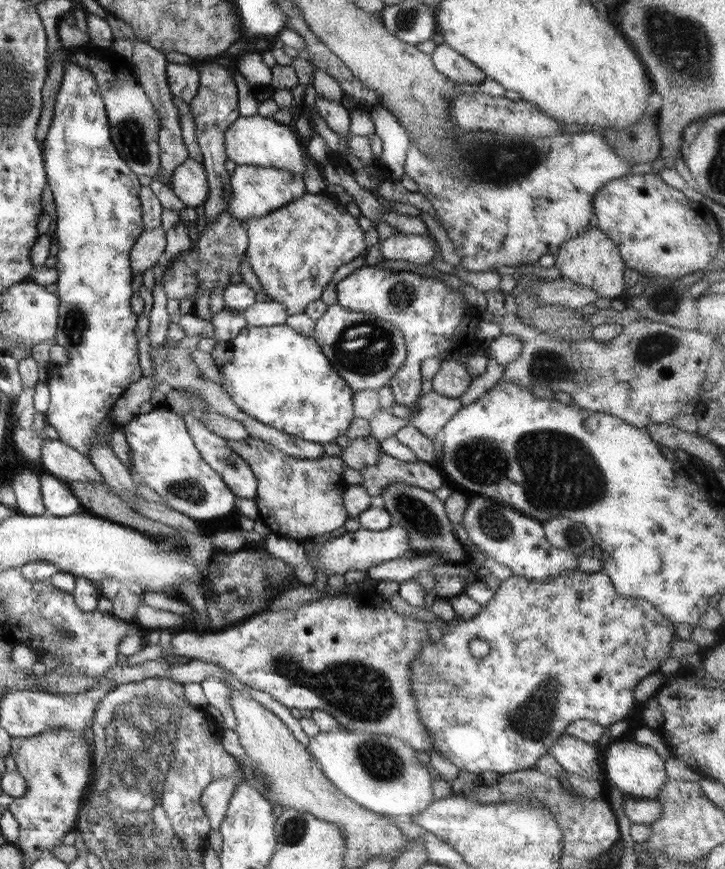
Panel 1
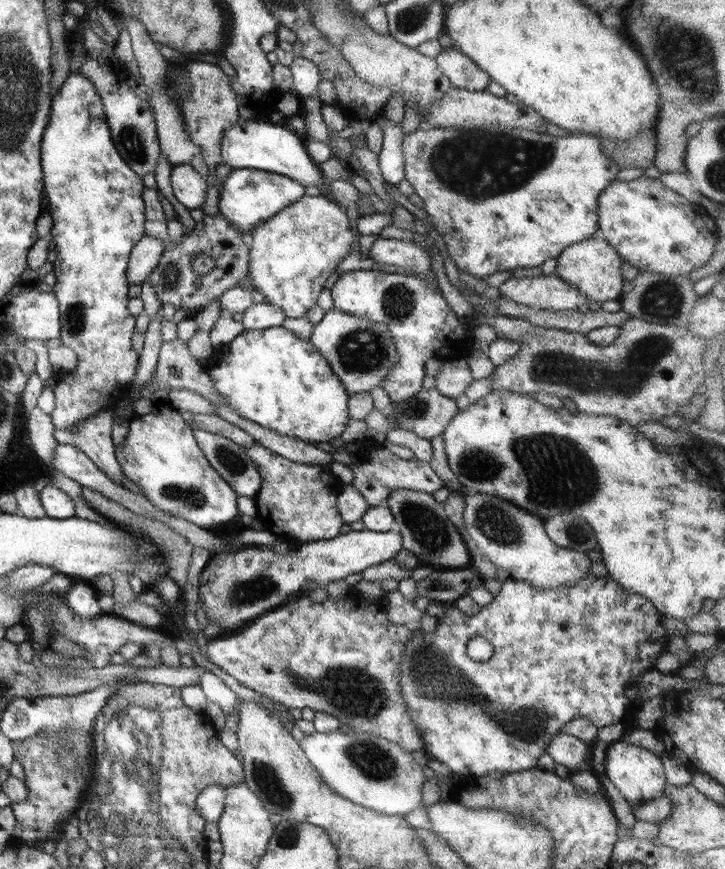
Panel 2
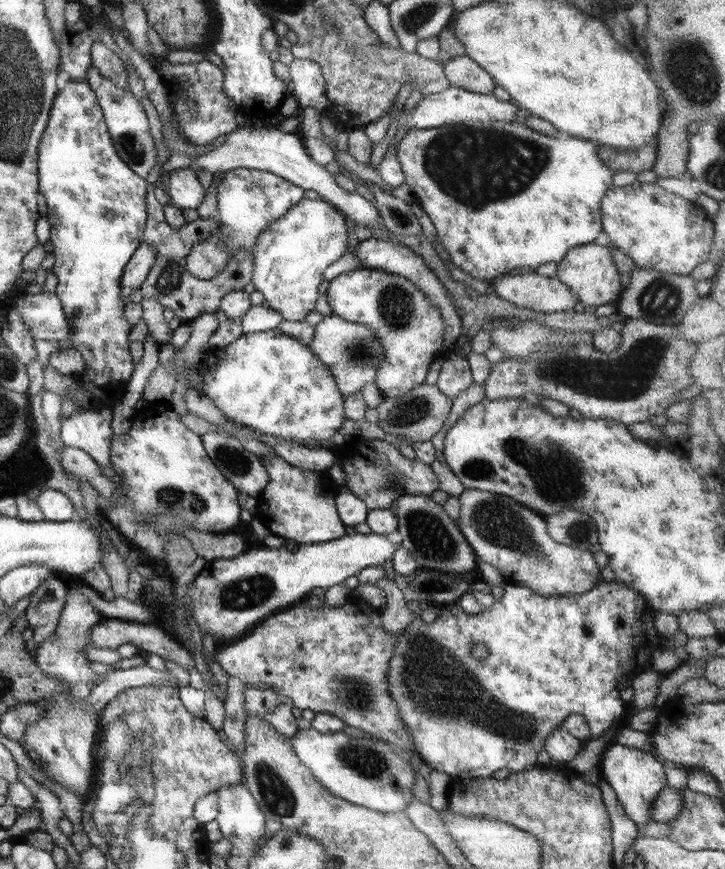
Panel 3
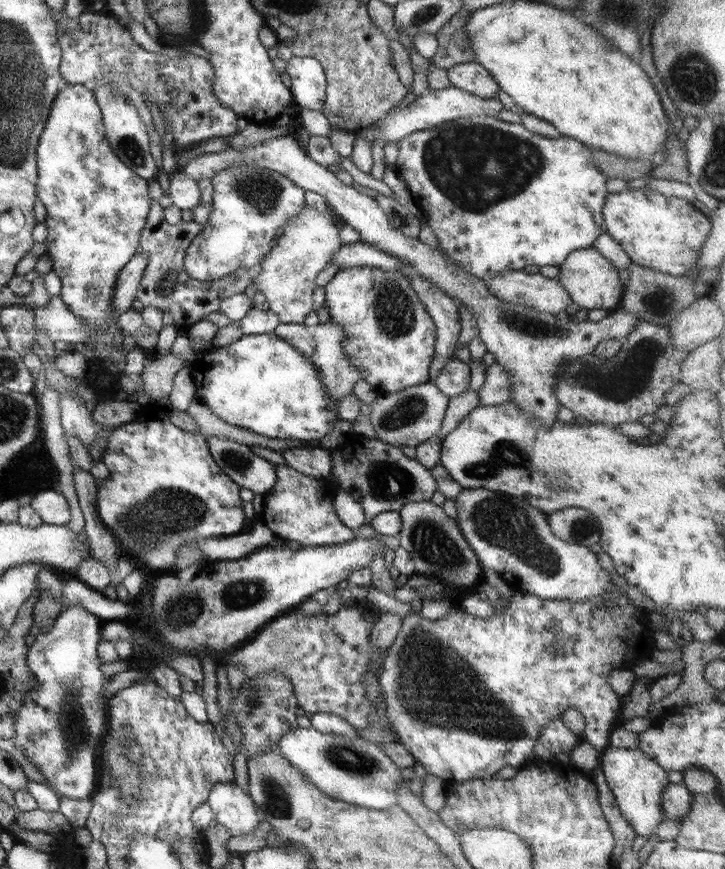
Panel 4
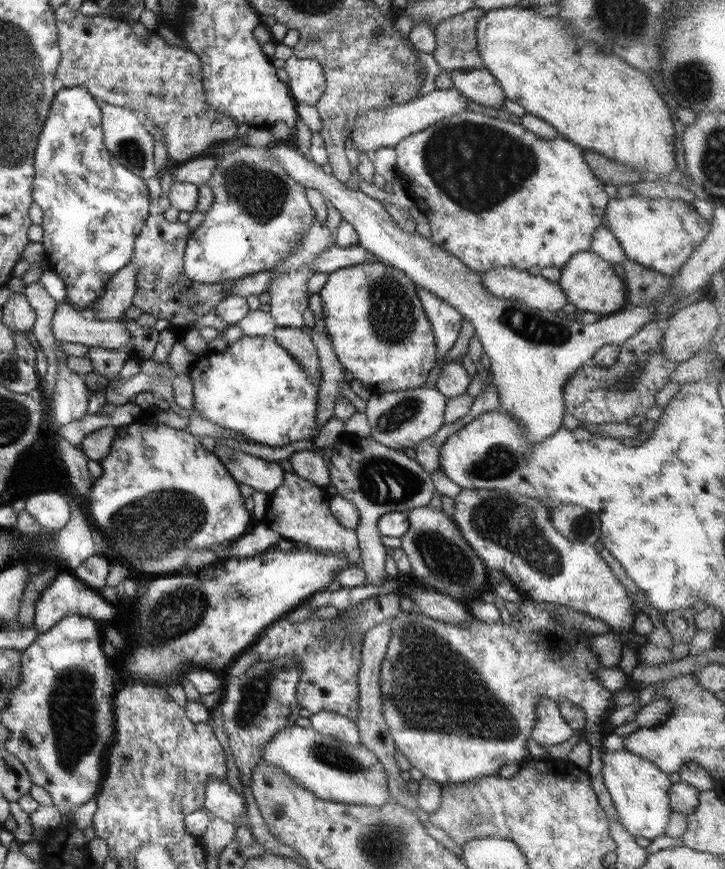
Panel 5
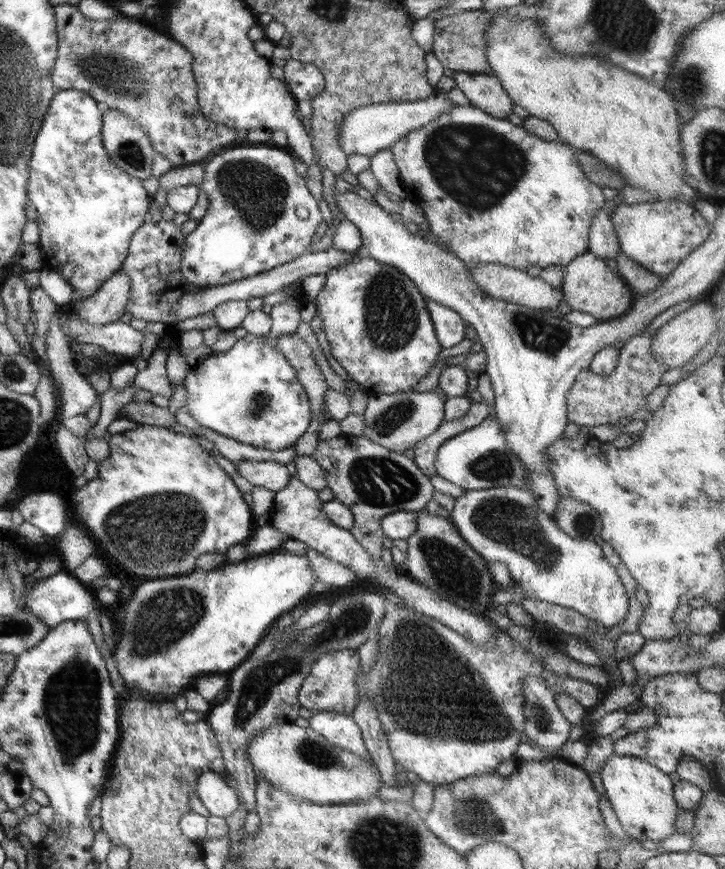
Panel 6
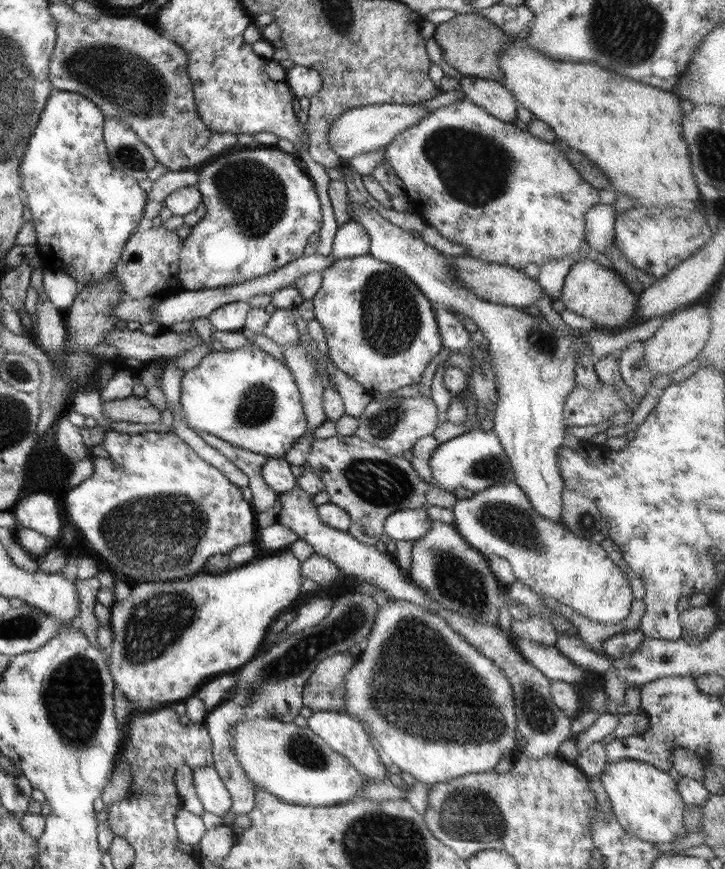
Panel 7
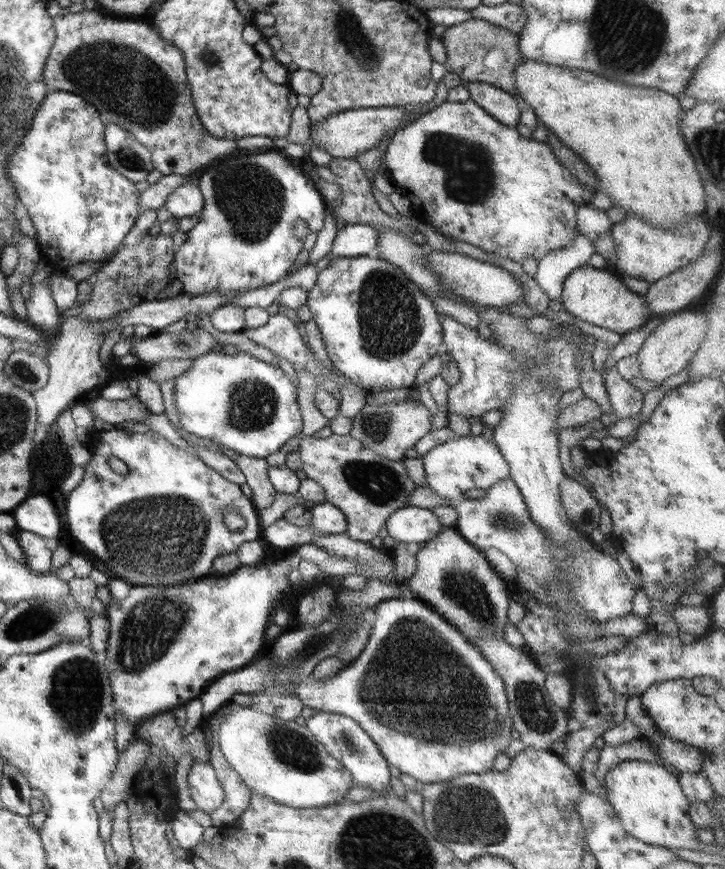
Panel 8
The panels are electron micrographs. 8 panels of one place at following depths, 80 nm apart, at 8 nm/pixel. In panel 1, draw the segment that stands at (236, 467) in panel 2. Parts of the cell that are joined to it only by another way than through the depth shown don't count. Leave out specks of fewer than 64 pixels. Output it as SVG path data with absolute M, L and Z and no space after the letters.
M190 414L184 415L183 420L202 458L222 477L227 487L237 497L254 499L258 479L251 466L228 446L226 438L214 434Z

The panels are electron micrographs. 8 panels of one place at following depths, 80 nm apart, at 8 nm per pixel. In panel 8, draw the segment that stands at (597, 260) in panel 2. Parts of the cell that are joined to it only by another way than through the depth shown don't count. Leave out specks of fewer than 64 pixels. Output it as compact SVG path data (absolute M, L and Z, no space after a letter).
M588 264L578 267L564 280L563 293L560 298L563 309L584 322L614 330L620 335L638 330L646 325L648 320L656 317L649 311L648 303L642 294L628 290L610 269L597 269Z

